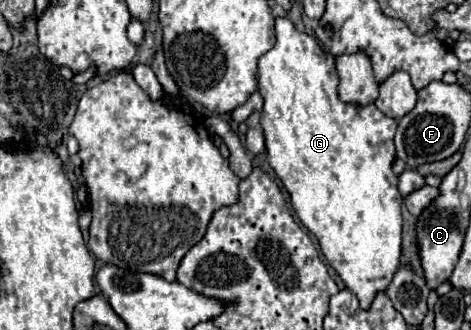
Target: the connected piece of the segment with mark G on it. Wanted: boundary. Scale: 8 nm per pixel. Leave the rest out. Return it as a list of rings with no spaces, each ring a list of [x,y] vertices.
[[[276,17],[274,31],[276,45],[258,61],[258,91],[264,99],[260,125],[266,137],[268,163],[290,193],[302,225],[318,239],[328,263],[358,297],[360,307],[370,309],[374,295],[388,287],[400,265],[402,195],[396,187],[398,177],[392,171],[398,121],[378,111],[374,103],[354,105],[338,97],[334,57],[318,45],[316,37],[298,31],[288,17]]]

